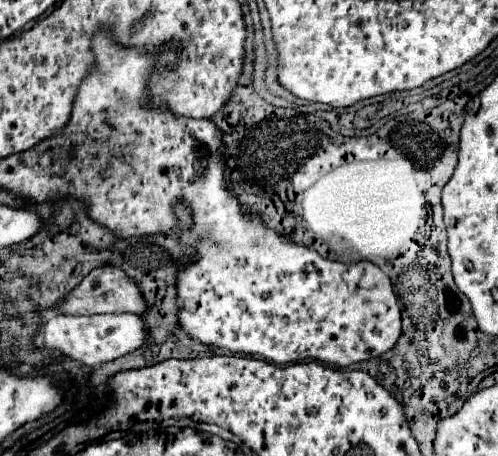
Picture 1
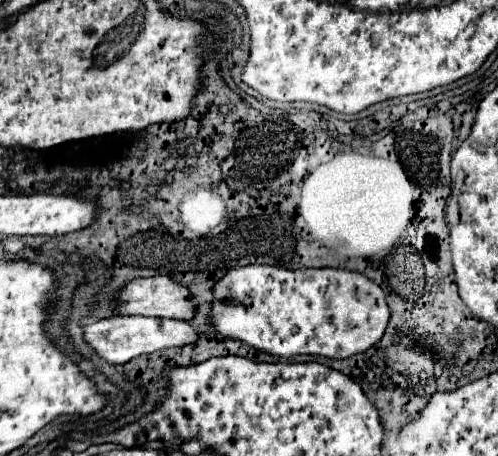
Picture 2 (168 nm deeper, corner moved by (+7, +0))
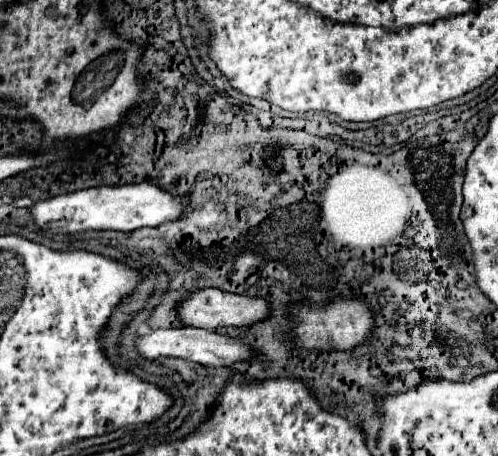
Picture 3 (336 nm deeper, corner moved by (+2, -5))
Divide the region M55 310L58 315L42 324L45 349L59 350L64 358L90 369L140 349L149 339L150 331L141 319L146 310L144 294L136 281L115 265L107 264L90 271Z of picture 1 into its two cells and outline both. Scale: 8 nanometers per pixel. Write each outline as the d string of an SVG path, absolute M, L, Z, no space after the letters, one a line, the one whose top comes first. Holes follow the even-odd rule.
M103 265L90 271L83 281L71 290L66 300L61 300L55 310L58 314L89 316L97 314L132 313L143 315L146 310L144 294L136 281L115 265Z
M132 313L89 316L58 314L42 326L46 350L59 350L64 358L75 360L90 369L99 368L140 349L146 344L150 333L141 316Z

